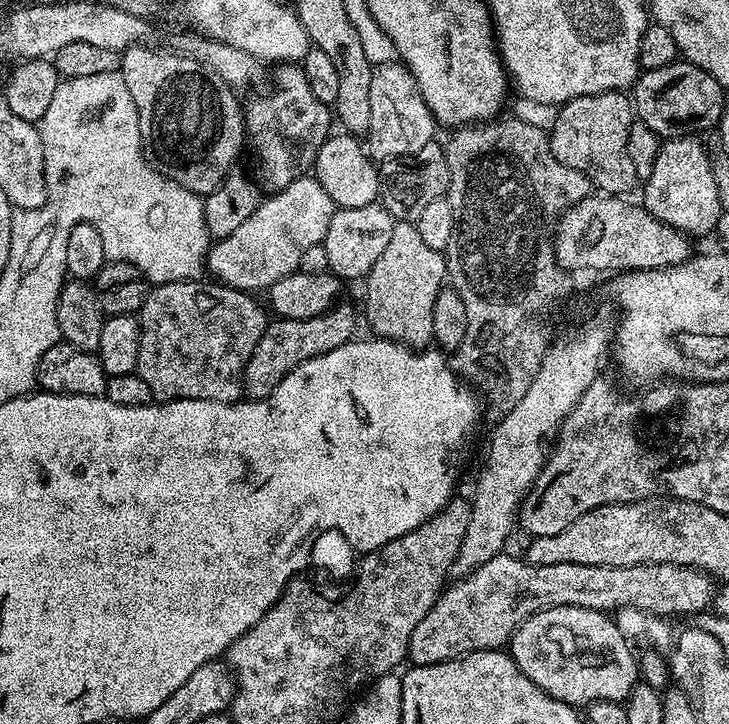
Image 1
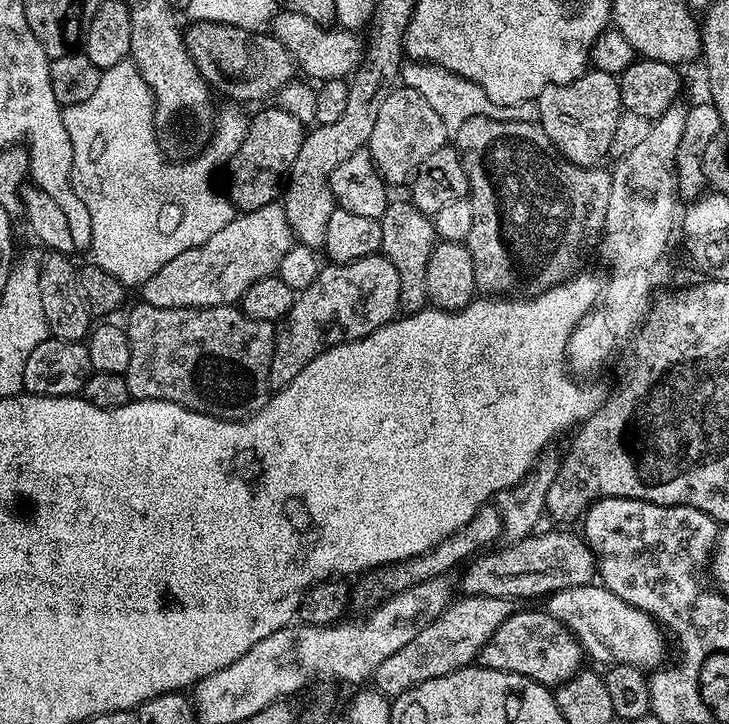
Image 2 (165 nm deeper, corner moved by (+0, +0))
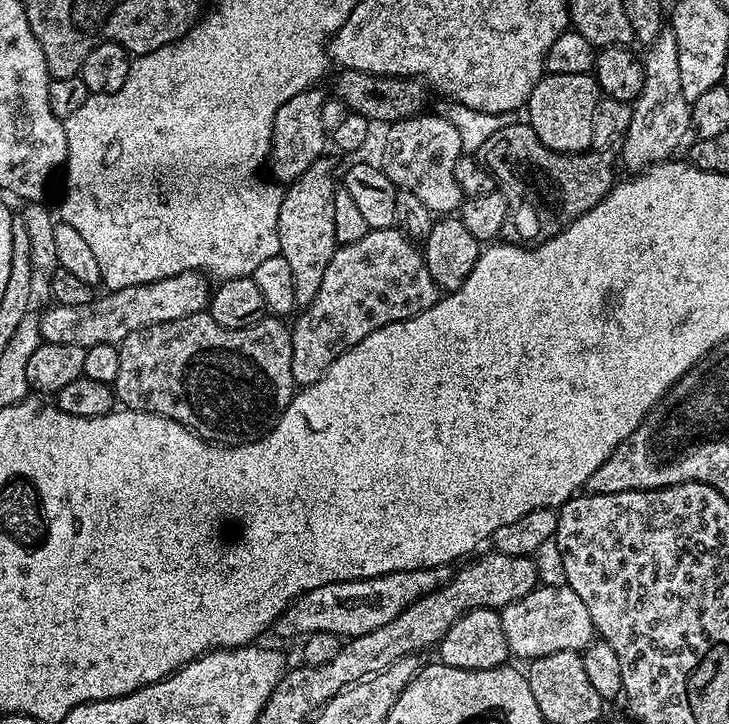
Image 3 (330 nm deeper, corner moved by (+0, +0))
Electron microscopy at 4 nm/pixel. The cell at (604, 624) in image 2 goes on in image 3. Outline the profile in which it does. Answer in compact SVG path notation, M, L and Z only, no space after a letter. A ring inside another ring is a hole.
M552 584L546 585L545 588L544 585L537 586L530 594L526 594L526 598L516 600L513 602L513 604L507 604L505 608L499 609L502 630L506 634L508 650L513 657L521 656L521 658L524 659L524 662L531 662L540 656L545 656L546 654L558 654L559 652L580 652L581 650L587 648L589 644L593 643L594 637L596 636L596 627L592 624L590 610L586 610L586 602L582 602L582 598L578 598L578 594L574 594L574 590L572 588L567 586L559 587L560 588L555 588L555 586Z

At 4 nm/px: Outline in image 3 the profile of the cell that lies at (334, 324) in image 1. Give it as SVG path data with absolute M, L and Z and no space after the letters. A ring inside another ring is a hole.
M399 227L374 228L362 238L358 238L358 242L339 245L326 266L326 274L322 274L322 286L318 286L318 294L314 294L314 302L306 305L295 317L296 324L291 325L290 370L294 374L297 385L318 382L318 378L326 374L330 365L343 352L358 346L362 338L374 334L374 330L382 330L382 326L390 326L394 322L414 318L430 310L430 306L434 306L441 299L442 290L434 282L434 278L430 278L430 270L424 261L423 251L409 240Z

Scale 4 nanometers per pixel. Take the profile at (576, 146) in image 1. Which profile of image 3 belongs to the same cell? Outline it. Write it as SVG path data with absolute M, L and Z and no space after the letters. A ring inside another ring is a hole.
M545 74L534 86L526 105L526 123L555 152L587 152L592 148L594 110L602 98L600 84L592 74Z

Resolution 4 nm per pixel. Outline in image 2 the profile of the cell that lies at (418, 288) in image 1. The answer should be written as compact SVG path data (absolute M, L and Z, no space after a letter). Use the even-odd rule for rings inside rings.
M404 198L404 200L393 199L389 202L384 213L380 215L379 221L382 226L380 252L391 262L394 270L398 270L401 309L408 314L419 312L429 303L428 291L426 290L426 266L430 262L430 254L435 250L438 243L433 217L427 216L422 210L418 210L418 206L414 206L411 199Z

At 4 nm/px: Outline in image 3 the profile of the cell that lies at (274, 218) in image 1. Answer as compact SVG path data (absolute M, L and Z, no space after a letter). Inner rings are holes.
M183 272L138 286L126 286L122 290L105 291L104 297L93 298L86 306L62 306L53 303L44 313L39 313L40 338L45 344L62 346L120 345L134 330L154 326L162 322L174 322L178 318L193 316L205 311L210 299L210 284L203 272Z

